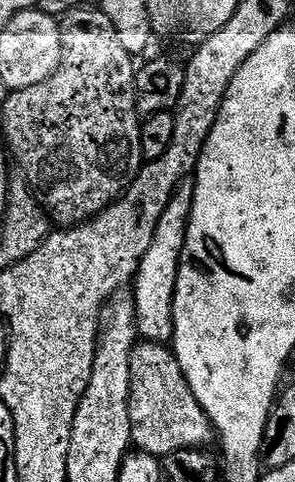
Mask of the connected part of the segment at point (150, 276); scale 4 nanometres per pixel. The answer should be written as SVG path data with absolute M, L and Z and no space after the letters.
M194 180L180 181L178 188L171 196L171 202L162 206L155 222L155 238L145 259L139 264L138 273L135 274L133 282L134 324L138 328L138 336L147 343L167 343L175 336L175 328L173 327L175 284L179 274L179 260L183 254L183 244L187 238L187 224L191 218L194 194Z

